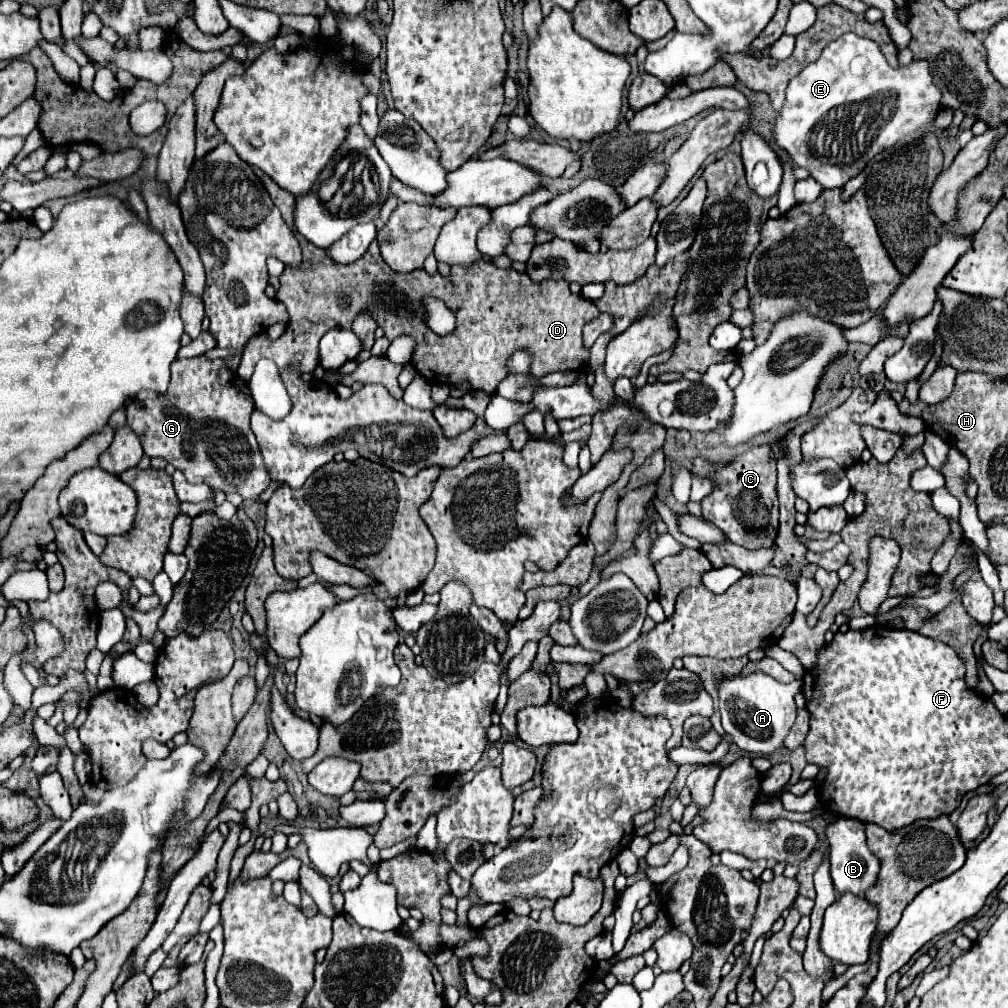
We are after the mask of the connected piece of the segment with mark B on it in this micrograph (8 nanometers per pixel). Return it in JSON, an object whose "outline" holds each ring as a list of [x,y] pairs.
{"outline":[[[839,818],[833,824],[827,826],[827,856],[831,862],[831,878],[839,892],[853,892],[863,894],[867,888],[873,886],[877,880],[877,858],[869,852],[869,846],[865,842],[865,824],[853,820],[853,818]]]}

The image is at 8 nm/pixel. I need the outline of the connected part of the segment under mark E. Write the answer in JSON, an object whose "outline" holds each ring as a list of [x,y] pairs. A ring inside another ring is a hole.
{"outline":[[[845,34],[827,44],[823,54],[789,82],[787,100],[775,124],[775,140],[791,154],[797,166],[811,170],[811,176],[823,188],[841,188],[847,180],[855,178],[875,154],[931,124],[941,110],[939,100],[941,92],[933,84],[925,60],[911,62],[905,68],[891,68],[873,40]]]}

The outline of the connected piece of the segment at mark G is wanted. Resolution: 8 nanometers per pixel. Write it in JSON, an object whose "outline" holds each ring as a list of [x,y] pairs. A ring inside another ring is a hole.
{"outline":[[[195,356],[195,358],[175,360],[175,362],[171,364],[171,384],[169,384],[169,388],[167,388],[165,394],[157,394],[155,390],[141,390],[141,392],[133,398],[133,402],[129,404],[129,428],[131,428],[131,430],[137,434],[137,438],[141,440],[141,446],[143,446],[145,454],[149,454],[151,458],[153,458],[153,456],[163,456],[169,464],[173,464],[177,470],[181,470],[189,482],[201,482],[201,484],[207,484],[207,486],[213,488],[213,490],[221,490],[221,492],[225,492],[225,494],[227,494],[227,492],[237,492],[237,494],[241,494],[245,500],[255,500],[255,498],[269,486],[271,478],[269,478],[269,470],[267,470],[267,466],[265,466],[265,462],[263,462],[263,456],[261,456],[261,452],[259,452],[255,434],[253,434],[251,428],[249,428],[249,416],[251,416],[253,408],[255,408],[255,404],[253,404],[249,386],[247,386],[247,382],[245,382],[237,372],[231,372],[231,370],[225,366],[225,362],[221,362],[221,360],[207,360],[205,356]]]}

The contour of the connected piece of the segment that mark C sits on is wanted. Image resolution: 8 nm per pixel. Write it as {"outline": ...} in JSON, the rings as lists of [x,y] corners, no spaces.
{"outline":[[[769,444],[749,448],[745,454],[737,456],[725,466],[713,470],[705,458],[693,458],[693,474],[699,478],[709,478],[713,482],[713,492],[701,500],[703,518],[713,522],[729,542],[739,544],[747,550],[771,548],[777,536],[777,464],[769,458]]]}

